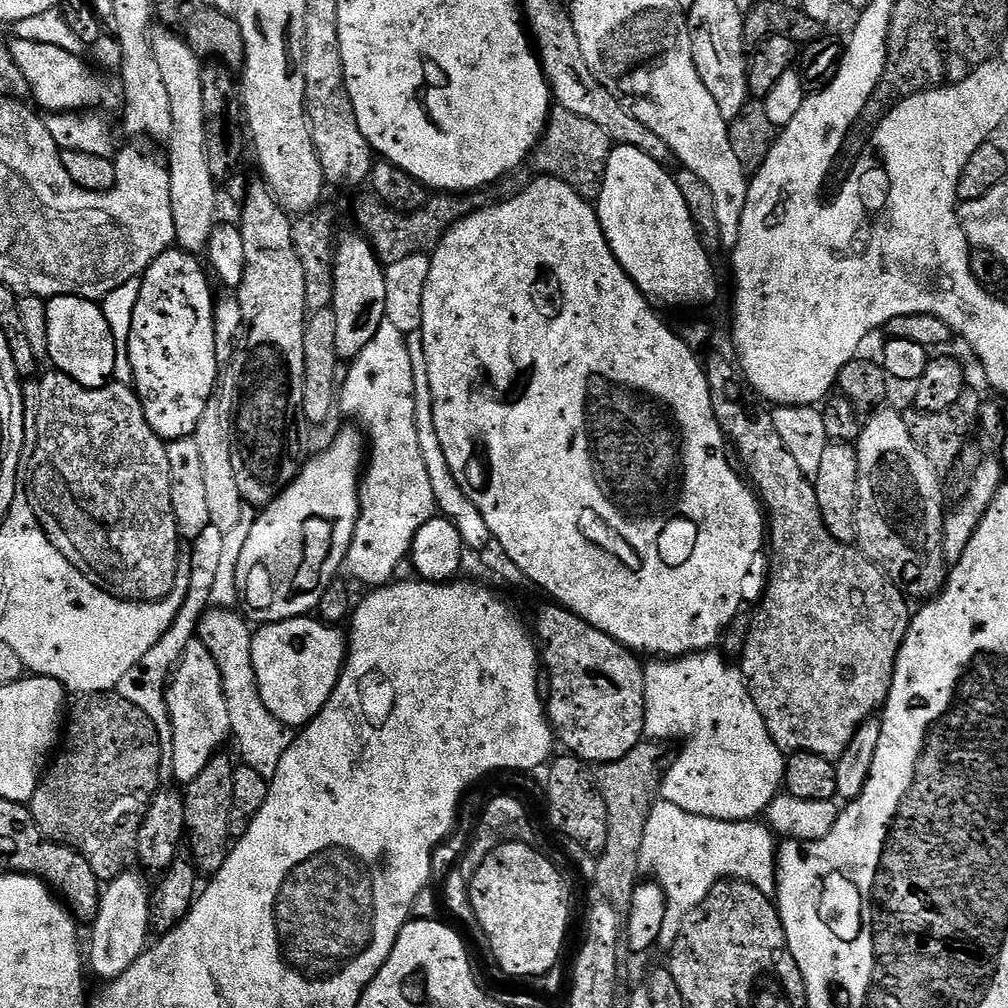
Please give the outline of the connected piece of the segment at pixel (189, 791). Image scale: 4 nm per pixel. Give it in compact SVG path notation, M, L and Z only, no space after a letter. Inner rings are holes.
M218 754L212 762L198 774L183 789L182 795L185 802L185 828L186 844L192 847L190 856L195 861L197 873L211 878L226 862L230 851L230 810L232 809L232 795L234 794L234 774L232 760L225 754Z

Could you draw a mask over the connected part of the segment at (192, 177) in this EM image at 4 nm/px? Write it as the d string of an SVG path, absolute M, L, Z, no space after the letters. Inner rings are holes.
M164 26L157 27L152 33L154 58L158 61L158 71L166 85L170 97L170 118L174 118L172 139L167 141L168 156L166 163L170 174L170 202L174 206L174 230L176 244L183 251L200 254L207 249L212 241L212 233L217 231L216 224L216 191L218 185L214 178L210 178L210 165L206 162L206 105L202 98L202 74L204 64L196 50L192 49L181 35Z

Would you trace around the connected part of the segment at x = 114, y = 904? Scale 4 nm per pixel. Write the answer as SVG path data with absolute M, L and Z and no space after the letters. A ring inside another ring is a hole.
M136 870L123 872L118 878L107 881L100 898L100 909L96 919L90 924L92 945L89 948L87 945L86 960L90 965L91 975L93 972L103 982L114 981L126 974L126 970L130 970L130 966L134 966L134 962L138 962L140 955L149 947L149 893L149 885L144 885L143 878Z

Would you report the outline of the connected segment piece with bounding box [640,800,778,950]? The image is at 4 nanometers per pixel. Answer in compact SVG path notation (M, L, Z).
M665 800L657 802L646 822L640 870L653 876L649 877L662 889L666 898L666 922L662 922L659 947L671 949L686 914L700 905L721 880L745 880L762 890L762 894L775 897L777 851L773 833L756 820L702 818Z

